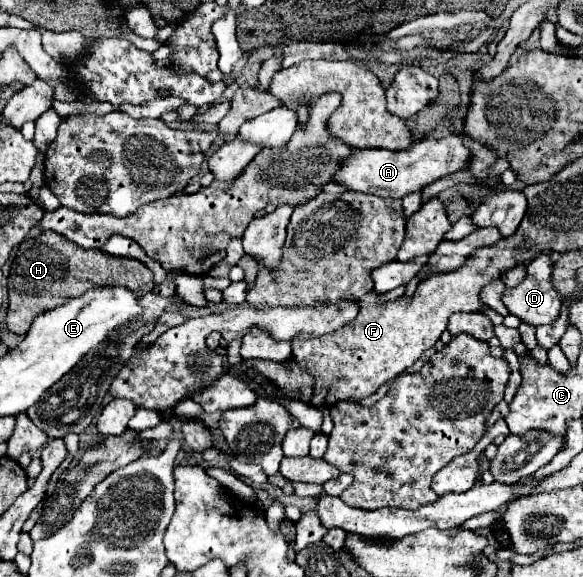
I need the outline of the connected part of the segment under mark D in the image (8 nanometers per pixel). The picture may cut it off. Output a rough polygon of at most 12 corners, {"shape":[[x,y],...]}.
{"shape":[[549,254],[527,264],[525,278],[501,300],[531,326],[553,324],[561,298]]}

